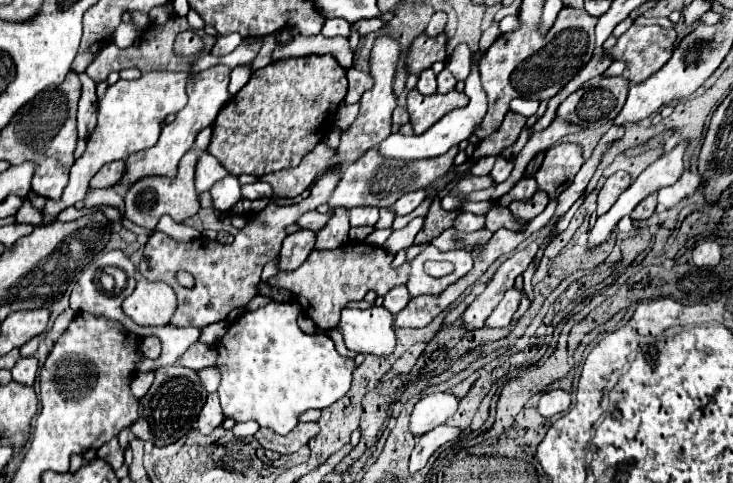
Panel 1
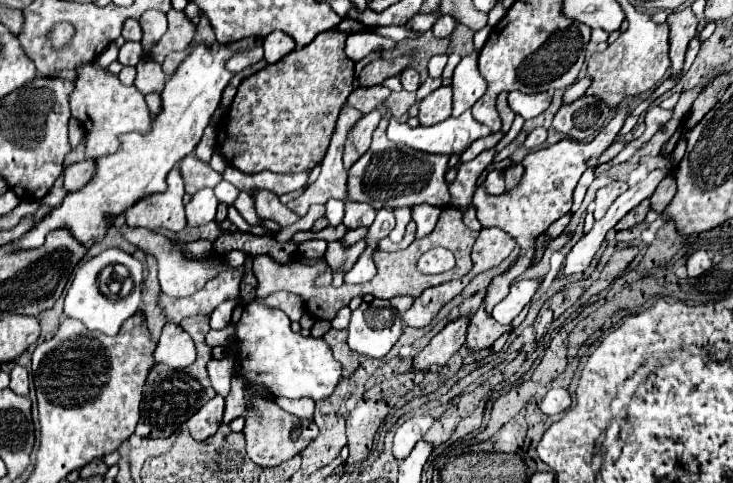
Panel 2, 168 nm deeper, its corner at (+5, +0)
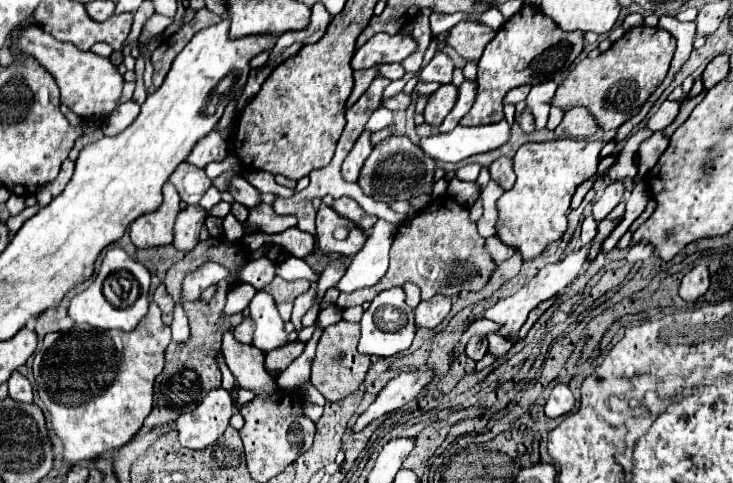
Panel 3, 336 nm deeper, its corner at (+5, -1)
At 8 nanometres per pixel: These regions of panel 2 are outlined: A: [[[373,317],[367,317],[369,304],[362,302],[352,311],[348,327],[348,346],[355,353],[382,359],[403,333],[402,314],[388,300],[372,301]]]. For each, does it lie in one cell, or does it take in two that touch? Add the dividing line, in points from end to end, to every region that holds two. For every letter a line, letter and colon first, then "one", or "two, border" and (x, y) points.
A: one

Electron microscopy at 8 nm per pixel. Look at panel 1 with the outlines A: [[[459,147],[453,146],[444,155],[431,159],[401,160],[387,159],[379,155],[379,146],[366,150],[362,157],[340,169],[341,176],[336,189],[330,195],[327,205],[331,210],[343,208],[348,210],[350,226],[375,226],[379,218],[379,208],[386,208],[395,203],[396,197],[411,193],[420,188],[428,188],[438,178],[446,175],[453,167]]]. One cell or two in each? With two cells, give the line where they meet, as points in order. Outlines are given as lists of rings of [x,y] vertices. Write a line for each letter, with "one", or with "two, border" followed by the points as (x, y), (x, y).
A: two, border (378, 208), (363, 205), (353, 206), (348, 210)

